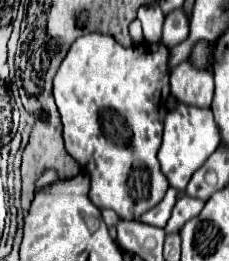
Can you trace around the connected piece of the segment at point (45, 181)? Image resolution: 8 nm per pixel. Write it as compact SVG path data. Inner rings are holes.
M46 170L46 172L38 178L38 182L36 182L36 192L52 186L52 184L58 182L58 180L60 180L60 178L58 178L58 172L56 172L56 170Z

